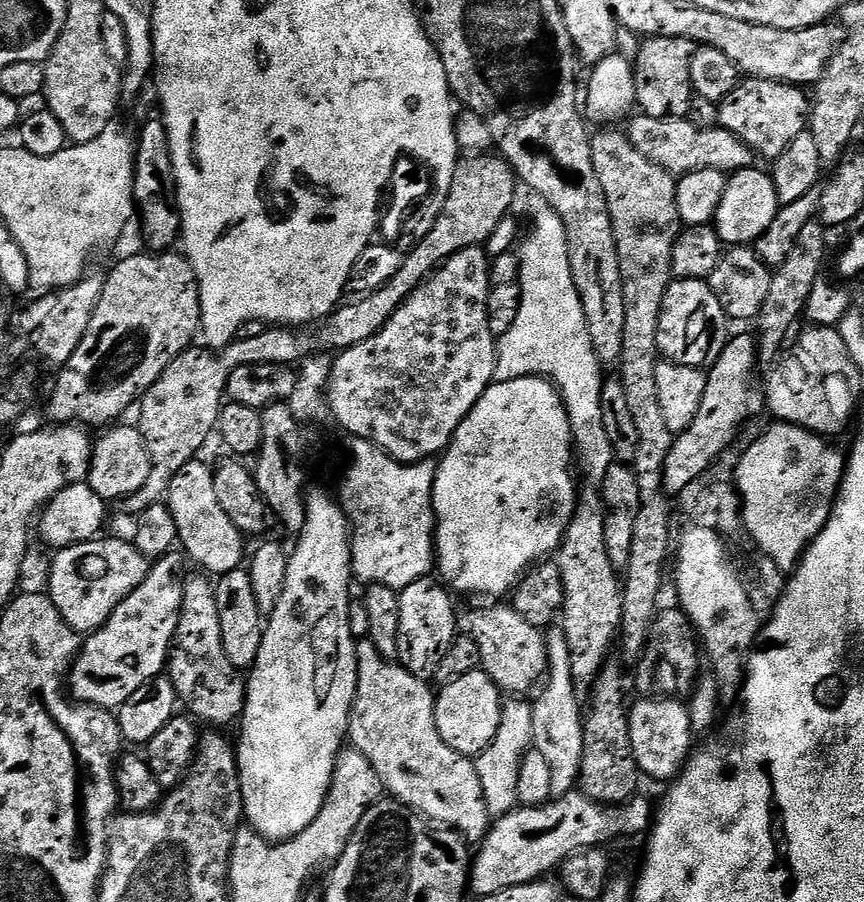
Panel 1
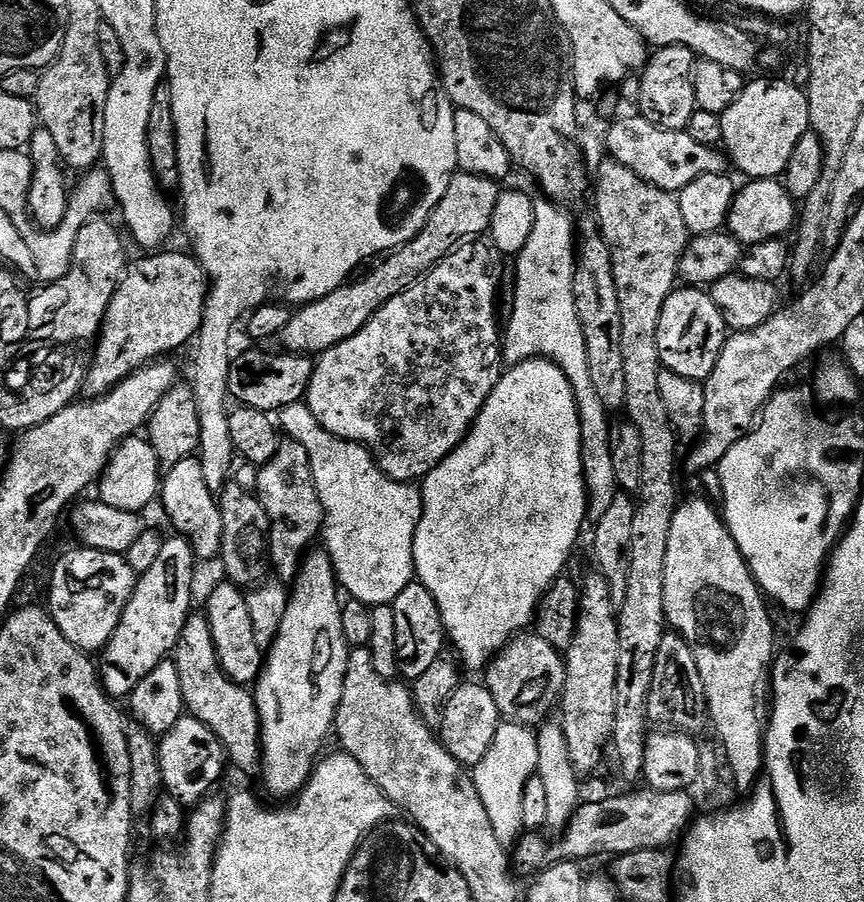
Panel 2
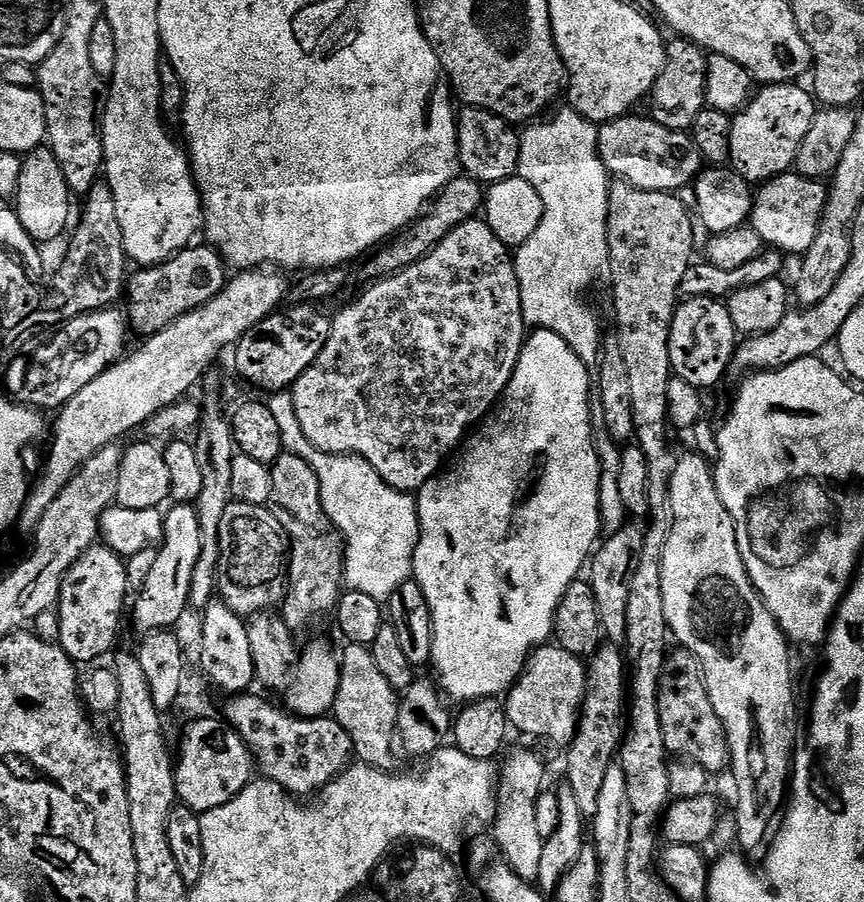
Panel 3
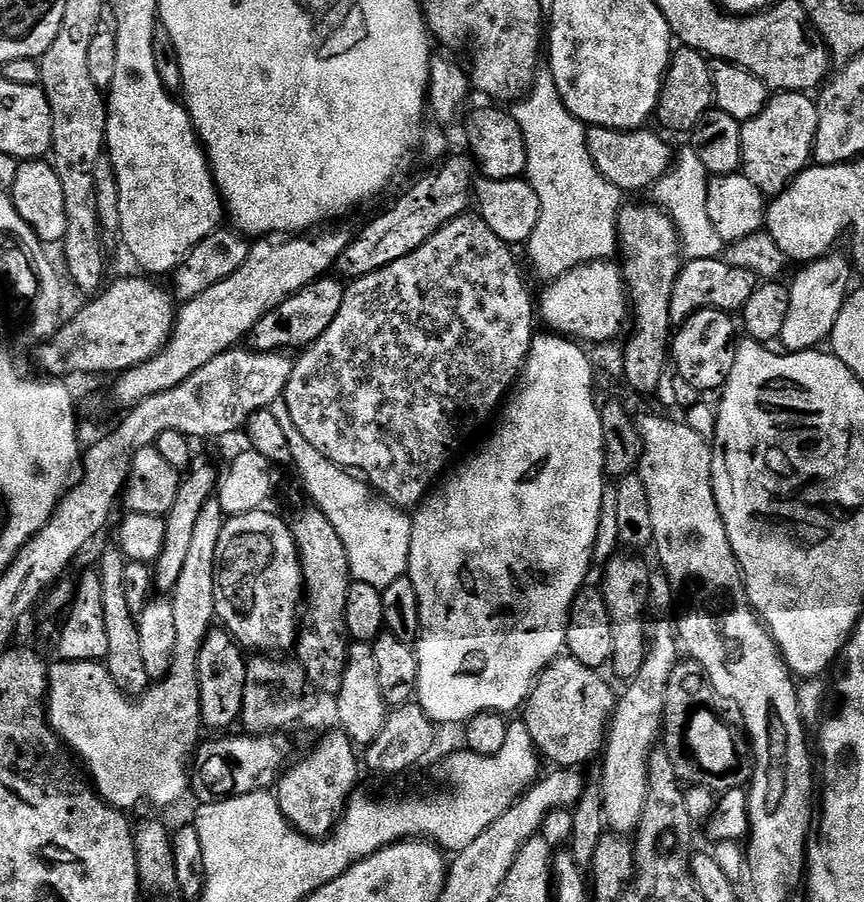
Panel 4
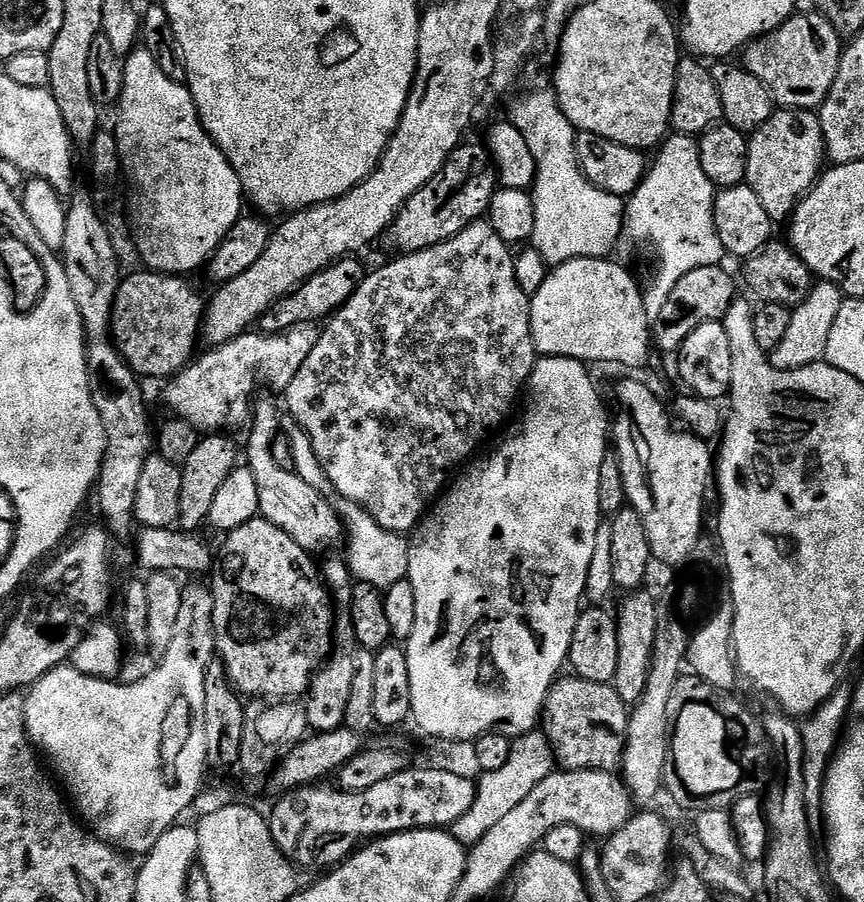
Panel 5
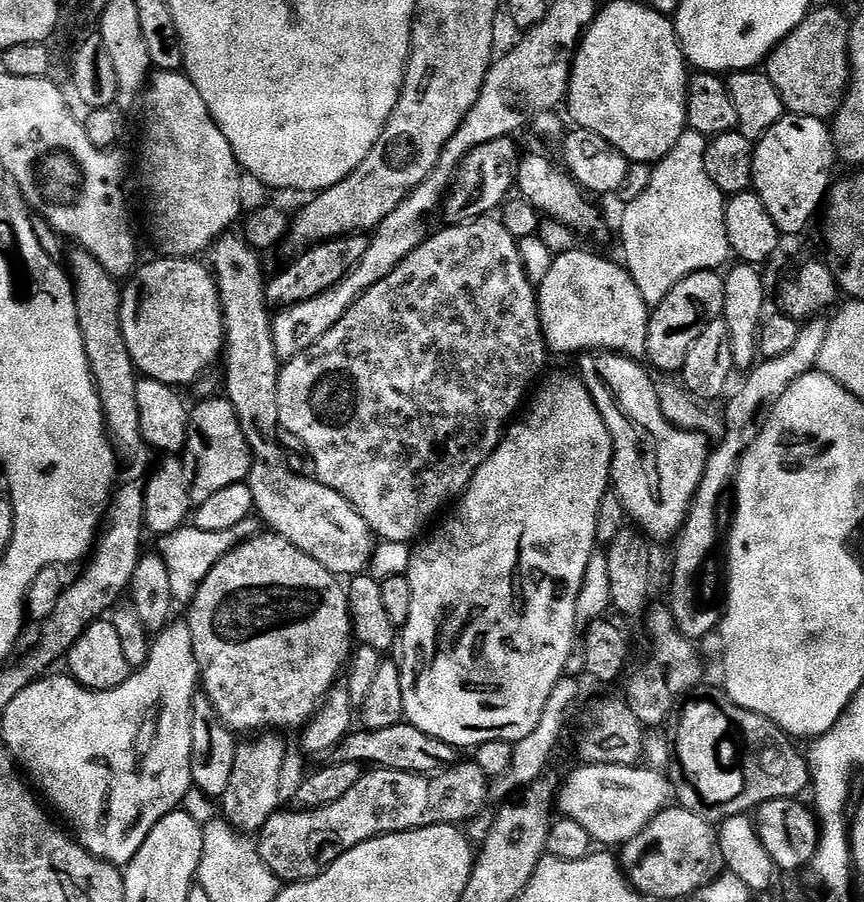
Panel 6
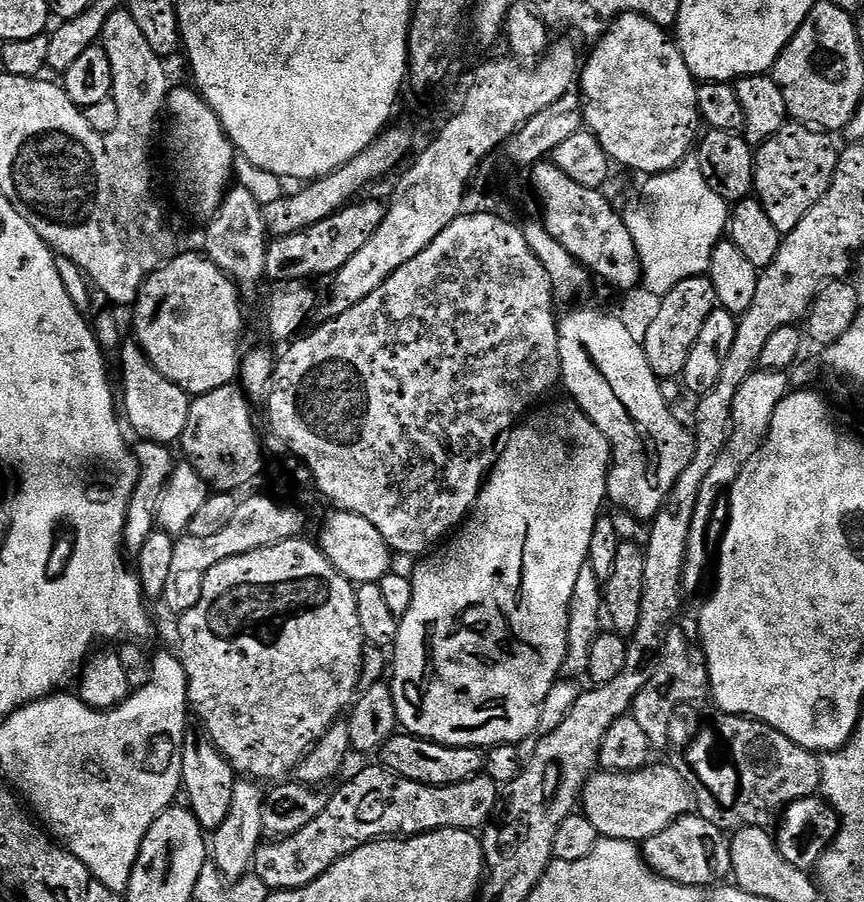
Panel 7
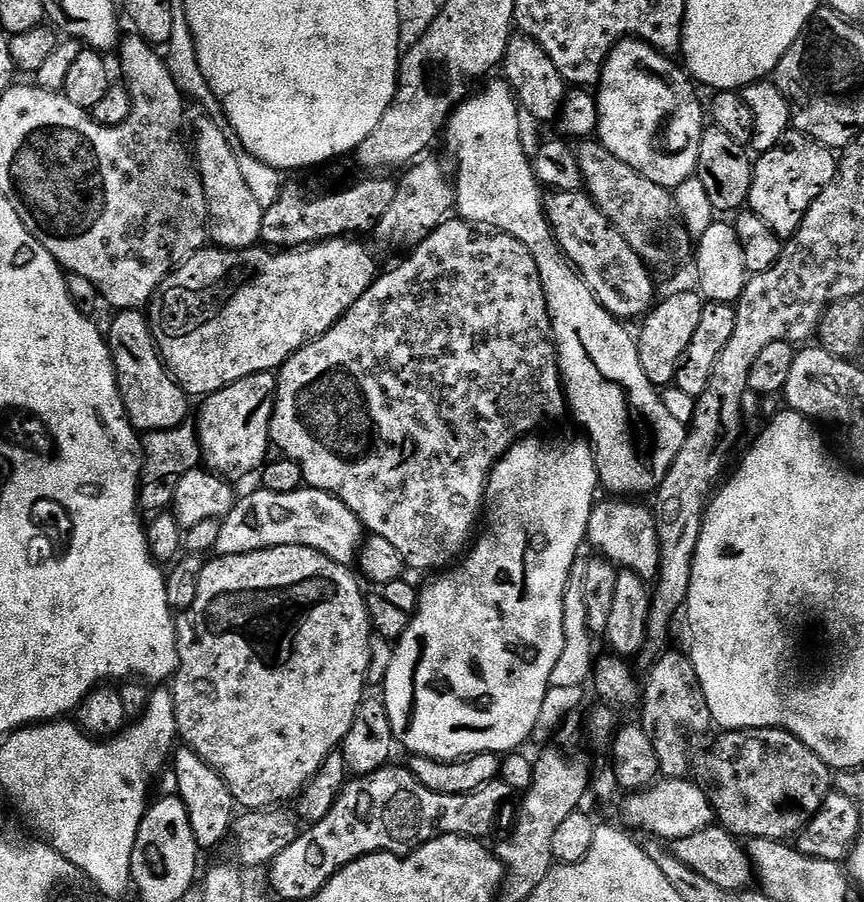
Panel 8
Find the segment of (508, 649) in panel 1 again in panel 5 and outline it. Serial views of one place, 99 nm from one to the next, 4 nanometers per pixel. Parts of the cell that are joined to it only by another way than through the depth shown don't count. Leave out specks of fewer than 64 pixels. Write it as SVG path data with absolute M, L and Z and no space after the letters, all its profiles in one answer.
M575 674L569 677L569 680L557 679L552 685L542 713L542 731L548 737L555 763L570 772L615 773L624 763L624 747L628 741L629 705L624 704L622 698L618 698L616 689L611 684L586 682Z

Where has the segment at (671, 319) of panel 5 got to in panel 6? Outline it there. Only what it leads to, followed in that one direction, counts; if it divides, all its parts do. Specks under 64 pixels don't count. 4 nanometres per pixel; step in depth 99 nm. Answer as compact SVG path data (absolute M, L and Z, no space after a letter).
M719 271L694 272L682 278L662 302L651 309L646 338L647 363L653 369L656 367L656 372L660 374L679 373L684 367L690 346L701 330L710 321L723 317L725 302L724 276Z

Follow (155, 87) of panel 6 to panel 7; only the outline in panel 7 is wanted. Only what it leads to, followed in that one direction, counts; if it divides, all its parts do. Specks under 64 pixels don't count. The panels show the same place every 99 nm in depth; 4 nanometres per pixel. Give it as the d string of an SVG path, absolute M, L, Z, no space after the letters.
M173 87L168 93L168 152L176 171L176 184L188 204L203 218L210 218L220 208L224 195L234 180L234 149L220 125L218 114L193 87Z

